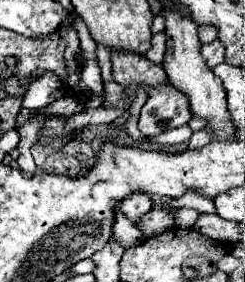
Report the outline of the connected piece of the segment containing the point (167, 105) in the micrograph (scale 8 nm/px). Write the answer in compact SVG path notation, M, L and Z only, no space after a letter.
M168 83L150 91L150 97L140 111L138 127L146 137L150 137L174 127L188 125L190 117L192 113L188 109L186 95L182 95L176 87Z

